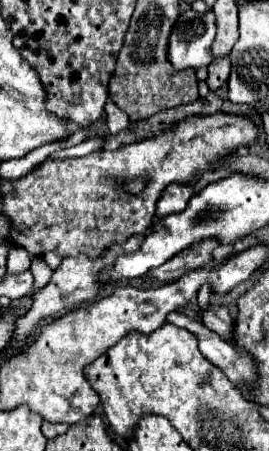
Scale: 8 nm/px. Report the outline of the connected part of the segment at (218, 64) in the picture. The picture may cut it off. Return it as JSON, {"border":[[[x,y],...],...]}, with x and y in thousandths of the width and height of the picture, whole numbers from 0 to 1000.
{"border":[[[825,126],[825,131],[796,131],[773,149],[773,171],[766,171],[766,184],[773,184],[773,197],[781,202],[803,202],[818,197],[840,175],[848,175],[848,162],[855,162],[855,144],[848,144],[848,126]]]}

